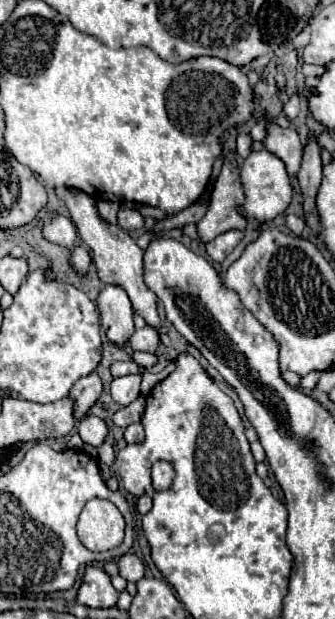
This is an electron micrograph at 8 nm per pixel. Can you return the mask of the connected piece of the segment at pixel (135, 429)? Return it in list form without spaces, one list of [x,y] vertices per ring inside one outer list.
[[[131,423],[127,429],[125,429],[125,441],[129,443],[129,445],[133,445],[133,443],[143,443],[143,427],[141,427],[141,423]]]

